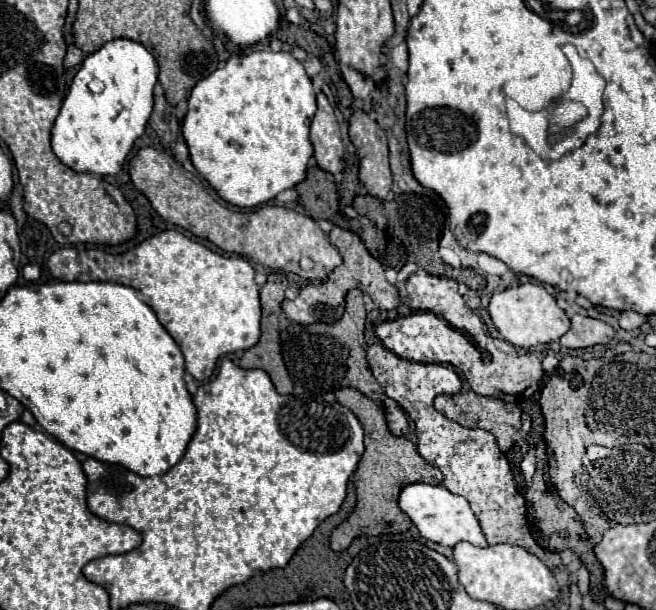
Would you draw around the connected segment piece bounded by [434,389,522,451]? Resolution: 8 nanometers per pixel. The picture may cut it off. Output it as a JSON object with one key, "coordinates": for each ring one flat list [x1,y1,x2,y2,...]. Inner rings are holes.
{"coordinates":[[462,389,456,395,438,395,434,399,434,407,436,411,442,411,448,419,460,423,462,427,480,427,490,431,496,437,496,443,500,447,500,451,508,451,512,447,512,435,520,429,520,407,514,403,504,403,500,399,494,397,482,397,476,395,470,389]]}

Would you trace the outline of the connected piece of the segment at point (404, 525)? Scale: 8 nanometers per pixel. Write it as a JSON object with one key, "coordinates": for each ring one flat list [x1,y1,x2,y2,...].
{"coordinates":[[344,387,344,389,338,389,334,395,338,403,342,403,344,407,350,407,350,411,358,415,358,421,362,423,362,429,364,429,364,445,366,445,366,451,352,475,356,483,356,507,346,521,350,527,336,527,330,537,330,547,334,551,344,551,358,535,382,535,382,533,408,531,412,521,398,507,400,489,408,483,440,485,442,473,438,467,432,467,428,461,420,457,420,453,416,451,410,439,396,437,390,433,386,427,384,411,374,401,364,397,358,389]]}

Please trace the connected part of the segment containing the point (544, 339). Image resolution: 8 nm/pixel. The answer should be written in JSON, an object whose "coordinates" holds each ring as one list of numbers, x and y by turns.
{"coordinates":[[524,283,524,285,508,287,502,293,494,293,488,305,488,313,498,333,508,343,524,349,536,347,538,343,544,345,550,341,558,341,570,329,570,319,556,305,556,299,542,285,534,285,534,283]]}

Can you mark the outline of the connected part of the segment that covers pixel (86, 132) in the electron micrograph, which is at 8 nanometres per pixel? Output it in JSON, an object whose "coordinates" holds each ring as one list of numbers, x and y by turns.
{"coordinates":[[112,39,90,53,70,83,60,115,52,129,56,157,74,171,116,175,134,141,144,133,152,113,152,91,158,81,158,63,132,39]]}

